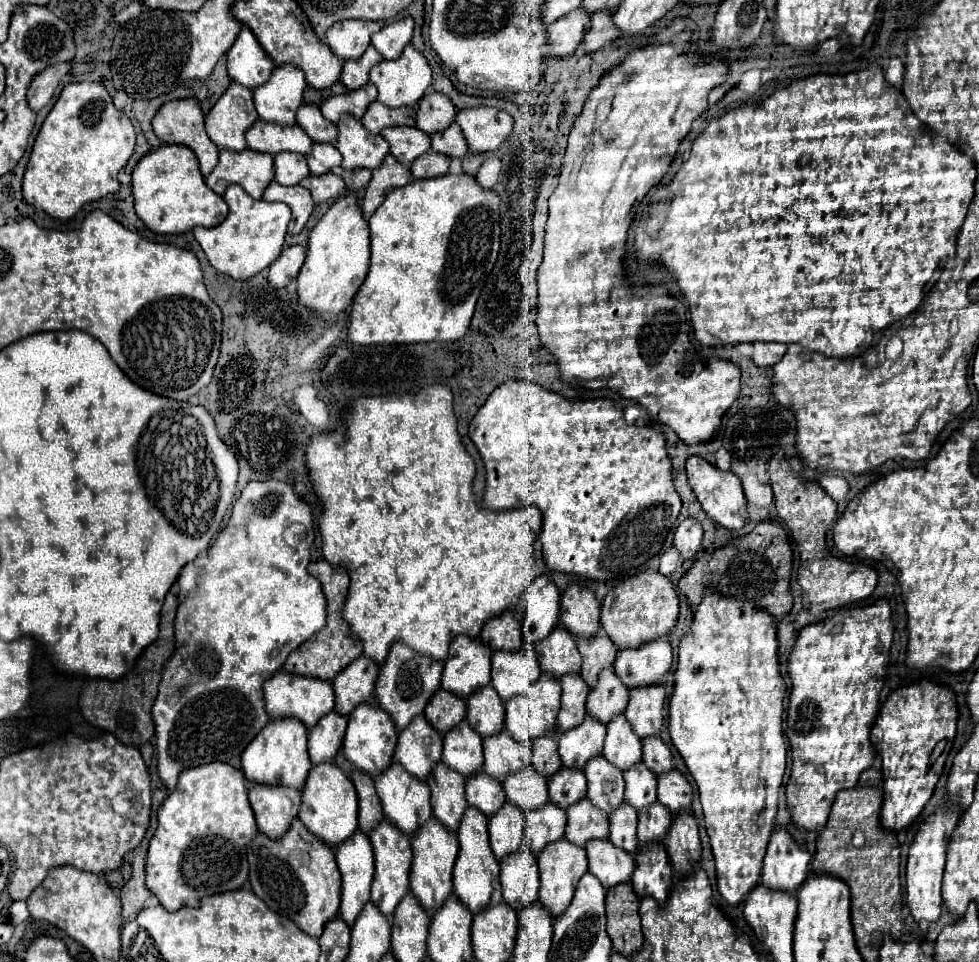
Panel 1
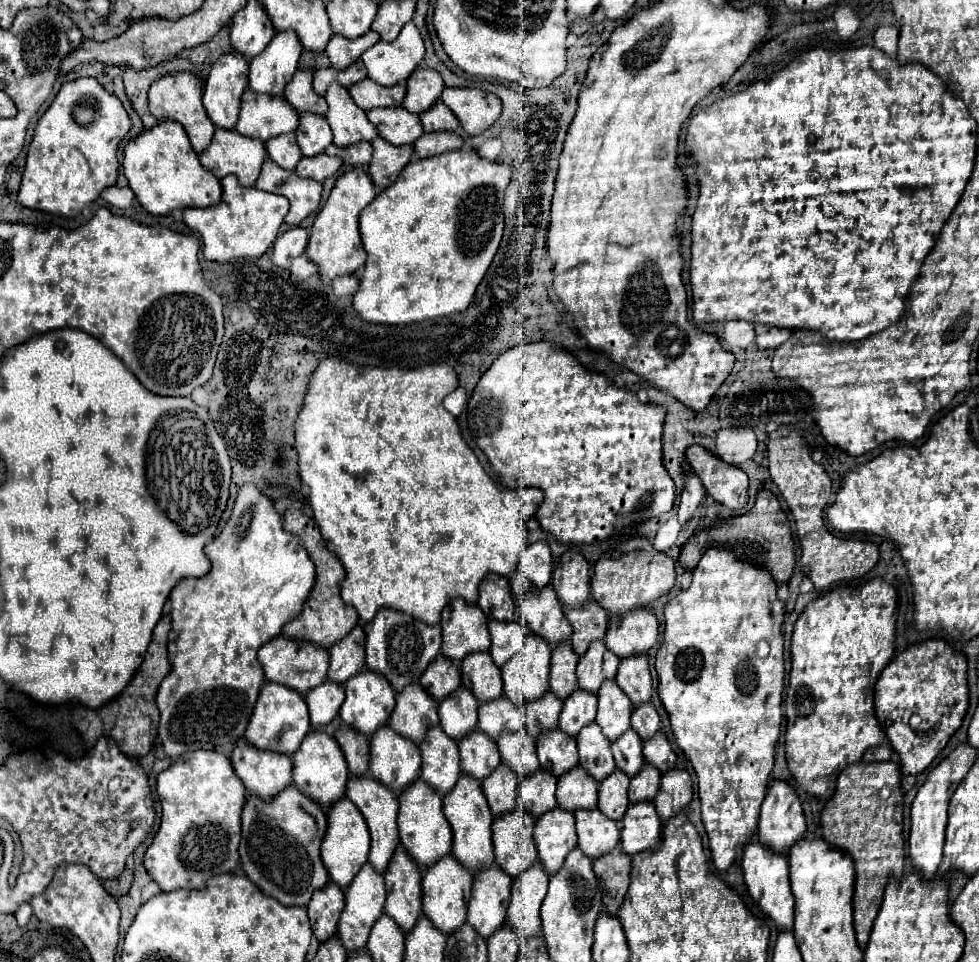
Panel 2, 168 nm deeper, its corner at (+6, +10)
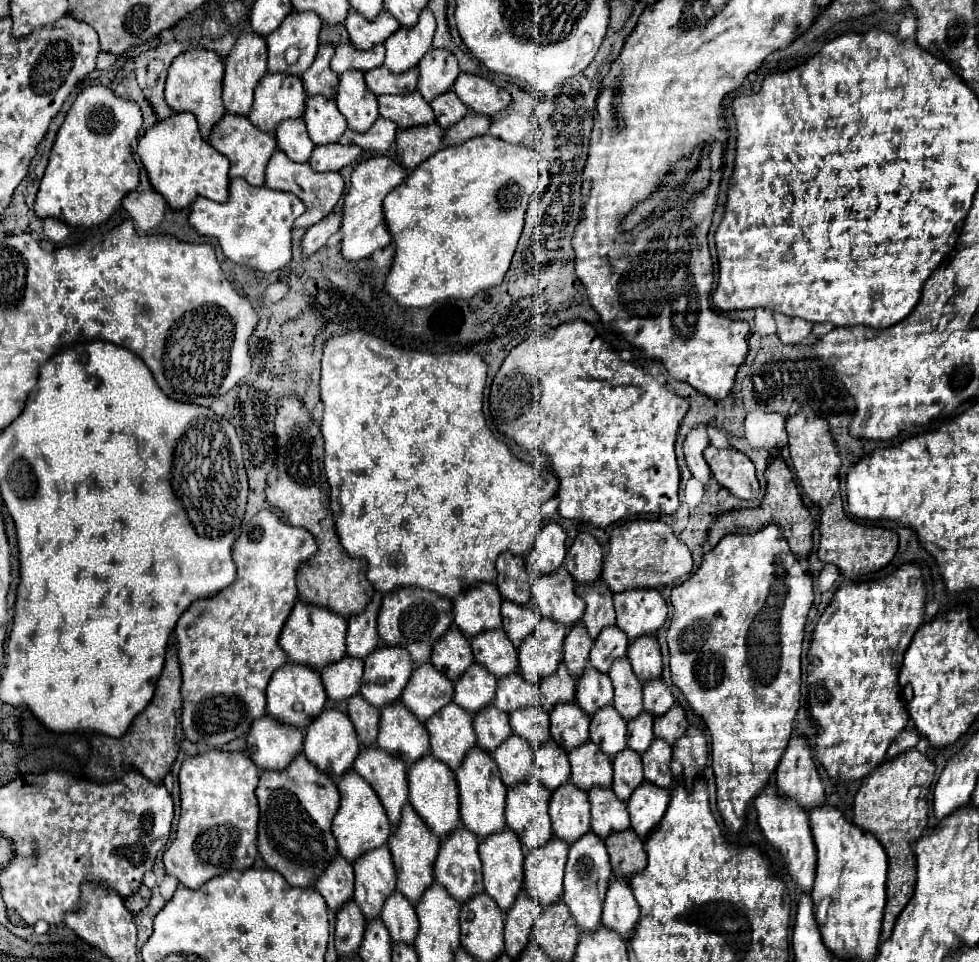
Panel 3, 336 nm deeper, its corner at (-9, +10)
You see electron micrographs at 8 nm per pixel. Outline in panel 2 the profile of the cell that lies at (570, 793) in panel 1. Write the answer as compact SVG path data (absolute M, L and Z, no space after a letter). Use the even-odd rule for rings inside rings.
M559 730L543 734L537 740L537 756L539 756L541 768L557 778L577 768L579 764L575 738L569 738Z

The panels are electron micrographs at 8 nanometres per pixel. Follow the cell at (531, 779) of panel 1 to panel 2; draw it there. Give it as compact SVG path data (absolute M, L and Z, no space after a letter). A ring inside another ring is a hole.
M525 730L517 734L501 734L497 748L501 752L501 760L509 764L509 768L515 770L519 778L531 776L539 770L535 740Z

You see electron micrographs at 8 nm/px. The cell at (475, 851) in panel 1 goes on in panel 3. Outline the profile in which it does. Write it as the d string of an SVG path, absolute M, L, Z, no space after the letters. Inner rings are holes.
M480 746L472 748L472 754L464 758L464 766L456 770L458 790L460 790L460 818L462 824L472 830L478 838L486 838L494 832L506 828L504 820L504 802L506 802L506 786L500 782L500 772L496 770L496 762L492 762L490 754L484 754Z

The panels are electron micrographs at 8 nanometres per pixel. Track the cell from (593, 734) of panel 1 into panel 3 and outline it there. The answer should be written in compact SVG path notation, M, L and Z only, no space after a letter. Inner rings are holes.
M584 670L580 682L576 682L576 702L586 714L594 714L602 706L612 704L612 682L608 674L600 674L598 670Z

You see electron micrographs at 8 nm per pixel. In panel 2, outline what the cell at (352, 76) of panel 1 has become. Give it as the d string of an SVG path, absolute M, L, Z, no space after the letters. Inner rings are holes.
M369 30L369 34L363 34L361 38L355 38L355 40L347 40L343 36L333 36L329 40L329 46L327 46L327 56L331 60L331 66L337 68L337 70L345 70L347 66L351 66L367 48L375 46L379 42L379 34Z

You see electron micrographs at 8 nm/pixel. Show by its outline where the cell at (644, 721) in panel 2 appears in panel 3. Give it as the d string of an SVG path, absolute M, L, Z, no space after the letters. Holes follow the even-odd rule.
M654 678L644 684L644 710L652 714L666 714L672 704L672 692L662 678Z

